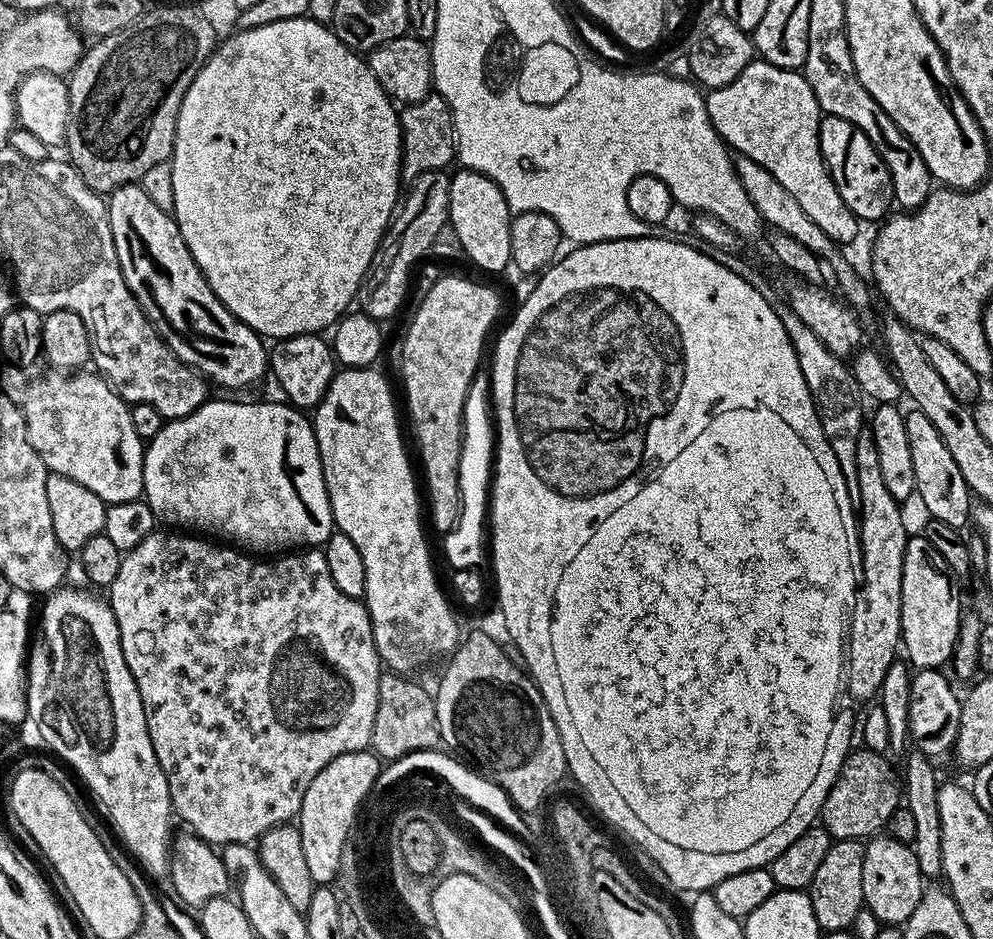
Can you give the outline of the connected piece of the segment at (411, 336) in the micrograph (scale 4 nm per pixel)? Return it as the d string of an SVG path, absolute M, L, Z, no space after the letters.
M444 276L424 296L416 308L404 345L400 348L400 372L404 375L404 396L408 399L408 416L416 431L420 460L424 463L424 484L428 487L428 504L432 507L432 524L440 534L448 534L457 527L460 516L459 456L463 448L463 410L472 380L478 373L480 351L484 339L496 320L500 300L484 284L463 280L460 276Z

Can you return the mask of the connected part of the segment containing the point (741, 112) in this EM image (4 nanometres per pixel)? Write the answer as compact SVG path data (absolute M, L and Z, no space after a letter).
M754 58L748 63L746 70L742 70L742 74L734 78L734 82L721 88L713 88L707 93L706 110L710 114L714 130L729 149L770 170L770 174L774 174L774 178L778 178L783 188L798 201L798 206L806 210L806 218L810 218L810 222L814 222L814 226L818 226L822 234L829 236L838 246L845 246L844 244L850 243L859 234L862 228L861 221L857 220L850 206L842 202L842 194L838 194L838 186L834 186L834 178L822 158L822 113L818 106L818 98L814 90L810 90L803 74L790 68L779 68L763 58Z

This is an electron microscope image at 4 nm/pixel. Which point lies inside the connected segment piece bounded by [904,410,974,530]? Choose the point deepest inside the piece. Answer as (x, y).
(939, 484)

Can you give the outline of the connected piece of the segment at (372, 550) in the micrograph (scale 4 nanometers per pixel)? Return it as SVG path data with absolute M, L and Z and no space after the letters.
M345 367L337 371L322 402L314 409L314 431L335 527L358 546L358 554L362 554L362 562L366 565L366 590L362 603L372 619L374 646L381 661L391 671L412 674L415 668L455 652L462 631L436 581L436 572L428 557L428 544L424 541L424 528L416 521L416 484L412 481L408 452L400 441L396 404L391 400L392 388L387 378L376 371L375 367Z

